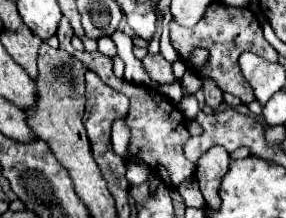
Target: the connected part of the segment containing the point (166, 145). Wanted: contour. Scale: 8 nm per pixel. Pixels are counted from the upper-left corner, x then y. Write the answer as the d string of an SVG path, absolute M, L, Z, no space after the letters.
M62 19L62 21L60 21L60 27L58 27L58 33L56 33L56 35L58 35L58 39L60 39L60 49L64 49L64 51L68 51L70 55L78 57L90 71L98 73L100 79L102 79L106 85L110 85L112 89L124 93L124 95L130 99L130 111L128 111L128 115L126 115L126 121L128 121L128 125L130 125L130 129L132 129L130 153L128 153L128 157L130 157L130 159L140 159L140 161L144 161L146 165L150 165L152 171L154 171L168 187L176 187L176 185L180 185L184 179L192 177L196 165L186 159L184 149L182 149L184 143L188 141L190 133L188 133L188 129L186 129L186 119L184 119L184 115L180 113L180 109L176 109L174 103L170 103L166 97L164 97L164 101L162 101L162 95L160 95L158 91L150 89L150 87L146 89L144 85L134 85L134 83L128 83L126 79L118 79L118 77L114 75L114 71L112 71L112 57L102 55L100 51L88 53L88 51L78 51L78 49L74 49L72 43L70 43L74 31L72 31L68 19Z

